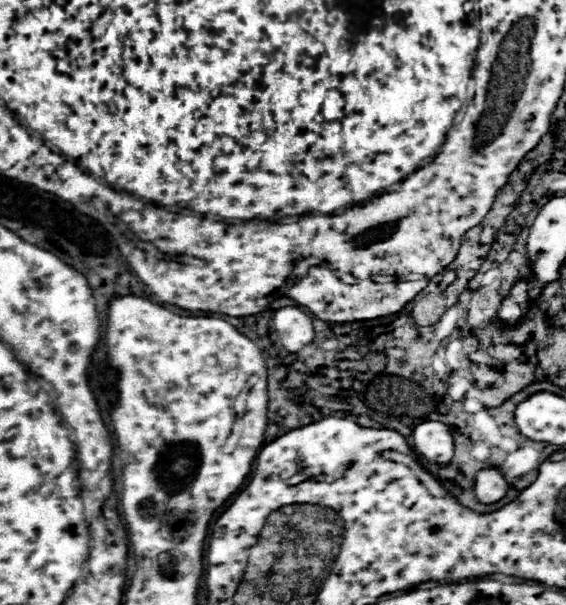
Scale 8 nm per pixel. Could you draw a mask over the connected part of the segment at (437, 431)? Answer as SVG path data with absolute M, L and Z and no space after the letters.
M420 422L412 434L414 450L420 456L422 464L448 464L454 454L454 442L450 428L444 428L442 422Z

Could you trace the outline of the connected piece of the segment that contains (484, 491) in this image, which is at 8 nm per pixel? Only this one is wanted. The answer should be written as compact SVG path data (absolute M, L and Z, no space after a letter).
M484 468L476 474L476 498L482 504L498 502L506 494L506 478L498 468Z

